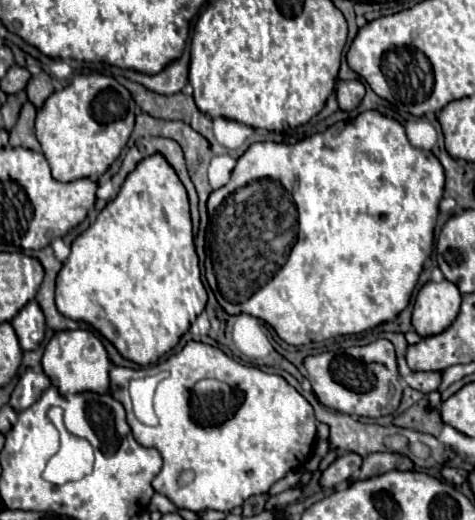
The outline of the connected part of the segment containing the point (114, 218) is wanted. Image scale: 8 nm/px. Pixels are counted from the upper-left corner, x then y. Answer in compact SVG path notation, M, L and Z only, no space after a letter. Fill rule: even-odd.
M153 153L137 163L125 177L117 197L97 215L95 223L79 233L71 243L67 263L63 263L55 289L57 309L75 321L91 323L117 351L137 365L153 365L161 355L171 351L191 321L205 309L207 291L201 281L199 257L193 241L189 197L175 169L161 153Z

